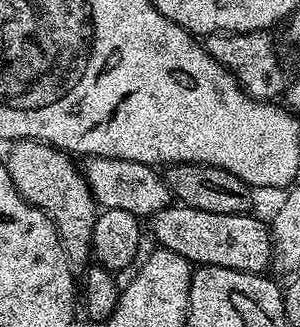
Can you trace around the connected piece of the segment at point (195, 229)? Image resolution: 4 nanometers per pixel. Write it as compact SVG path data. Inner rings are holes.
M172 205L150 216L151 235L159 247L185 257L193 265L224 267L250 275L266 272L273 263L271 228L255 213L205 213L182 205Z

